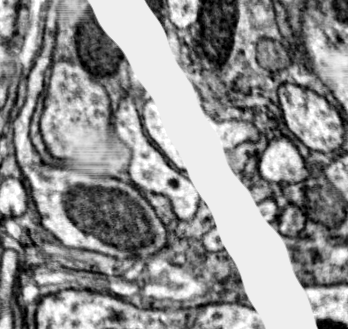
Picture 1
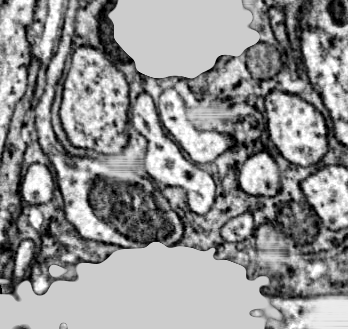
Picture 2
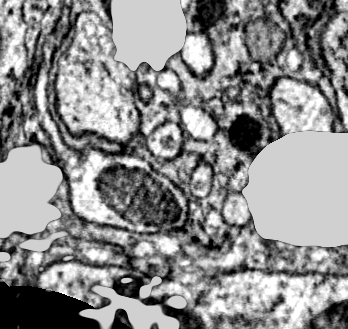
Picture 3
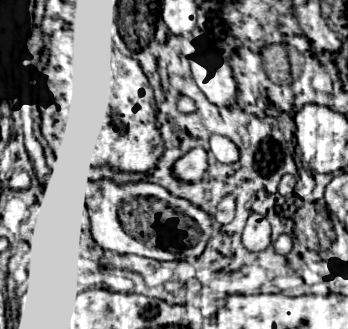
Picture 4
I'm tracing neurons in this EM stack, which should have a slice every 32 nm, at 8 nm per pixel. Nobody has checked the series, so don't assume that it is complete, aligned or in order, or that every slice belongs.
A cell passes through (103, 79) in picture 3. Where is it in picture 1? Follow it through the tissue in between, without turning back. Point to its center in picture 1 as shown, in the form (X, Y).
(76, 123)

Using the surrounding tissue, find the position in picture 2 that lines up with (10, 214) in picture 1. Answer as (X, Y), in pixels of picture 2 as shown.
(34, 201)

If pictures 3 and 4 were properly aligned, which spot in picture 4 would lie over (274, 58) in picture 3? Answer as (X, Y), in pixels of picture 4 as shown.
(296, 82)

